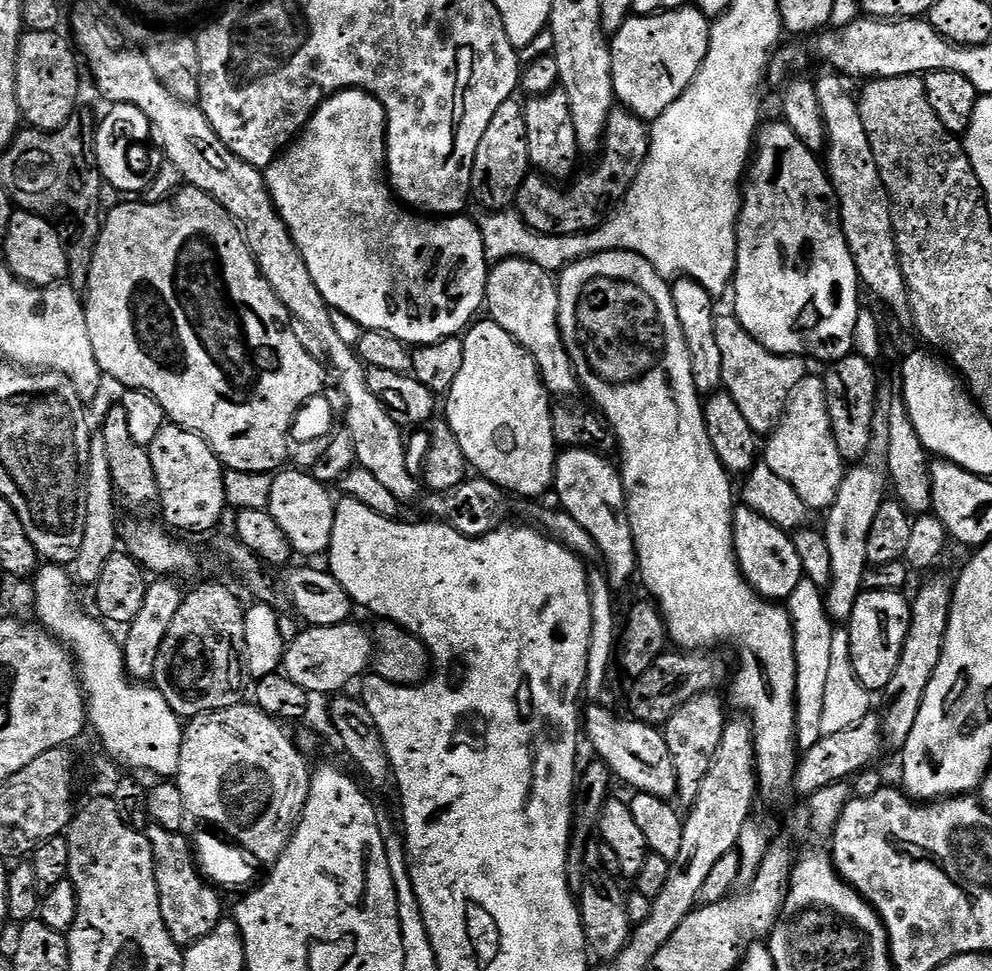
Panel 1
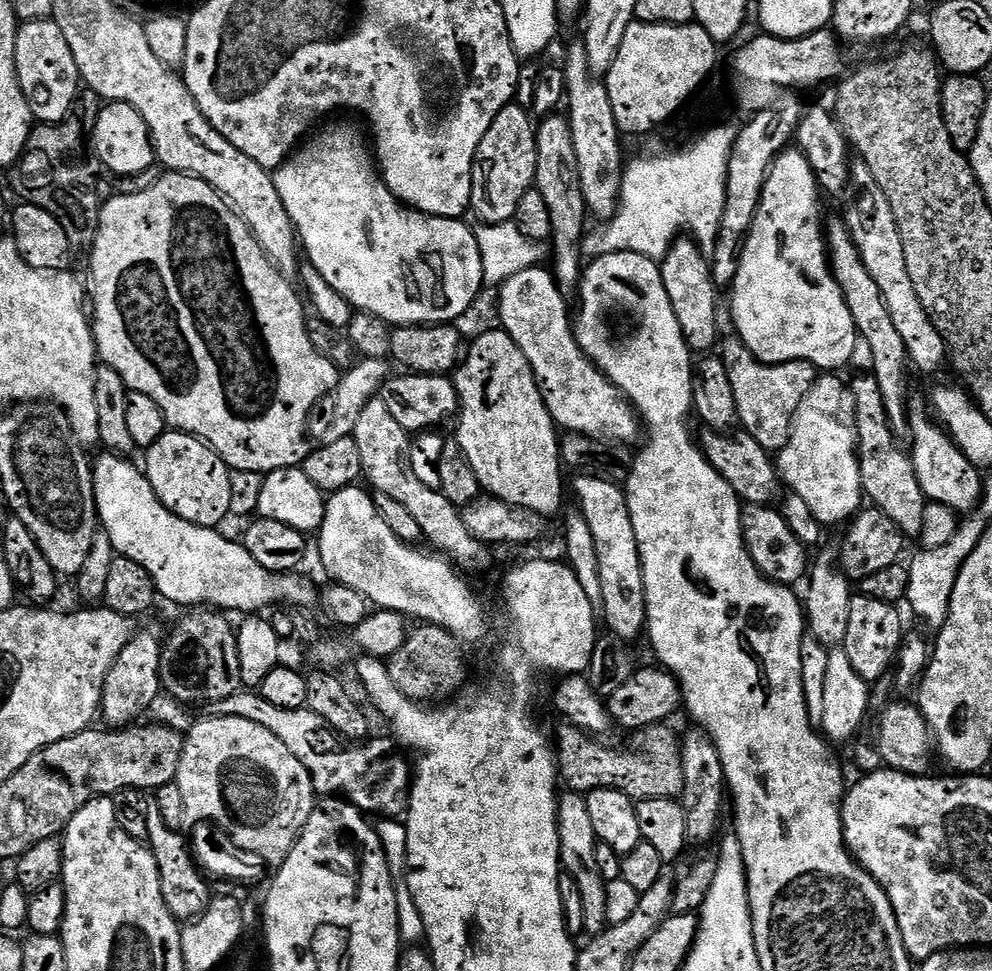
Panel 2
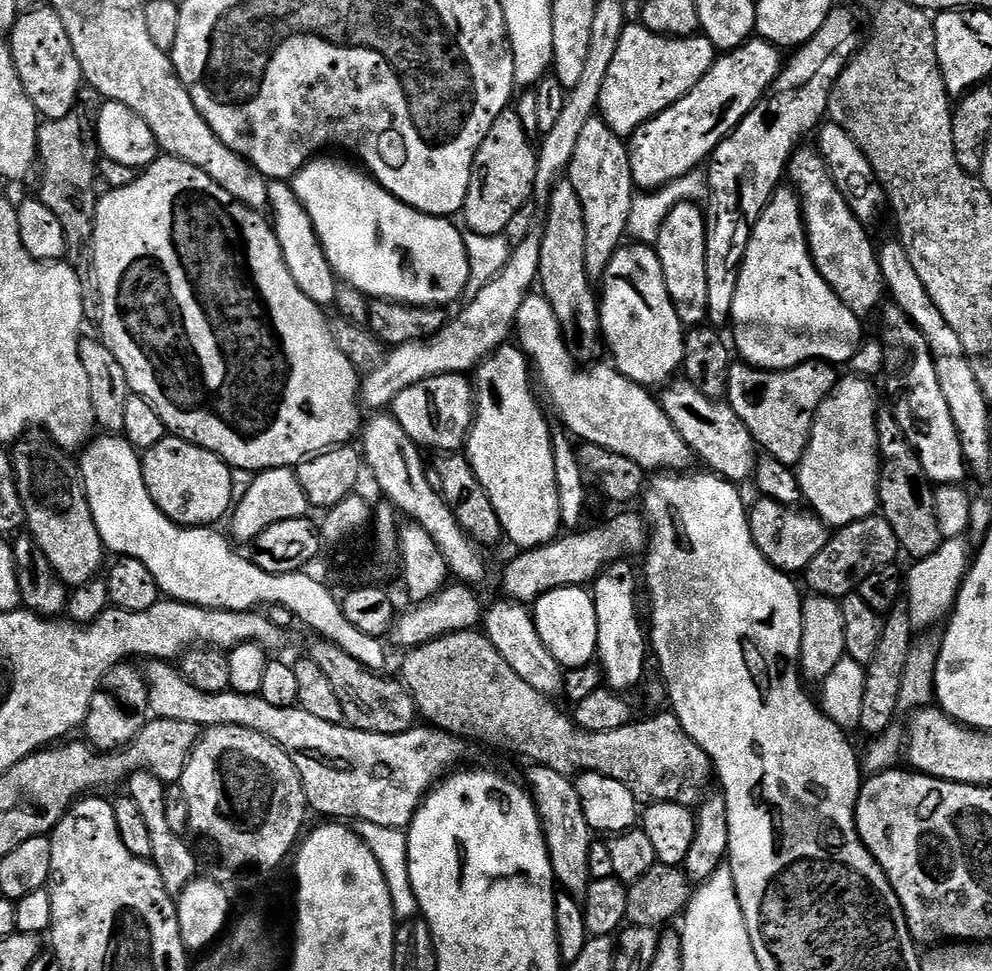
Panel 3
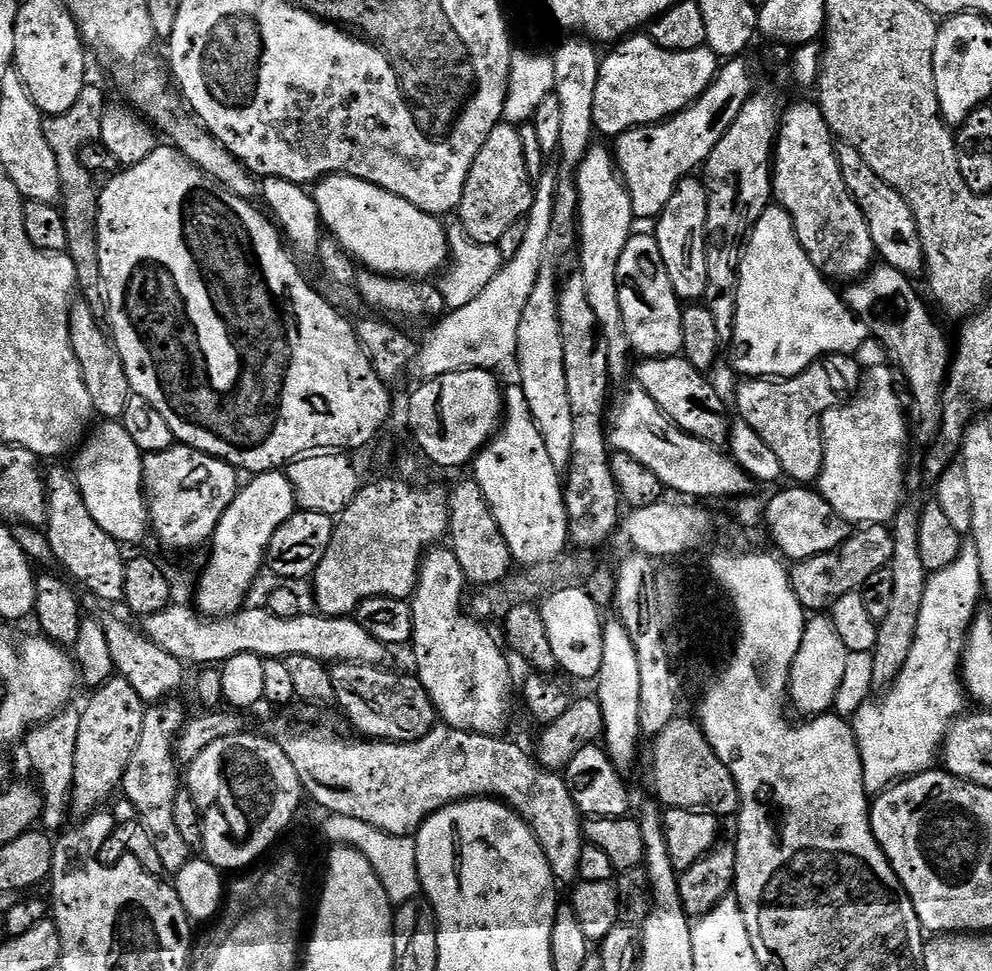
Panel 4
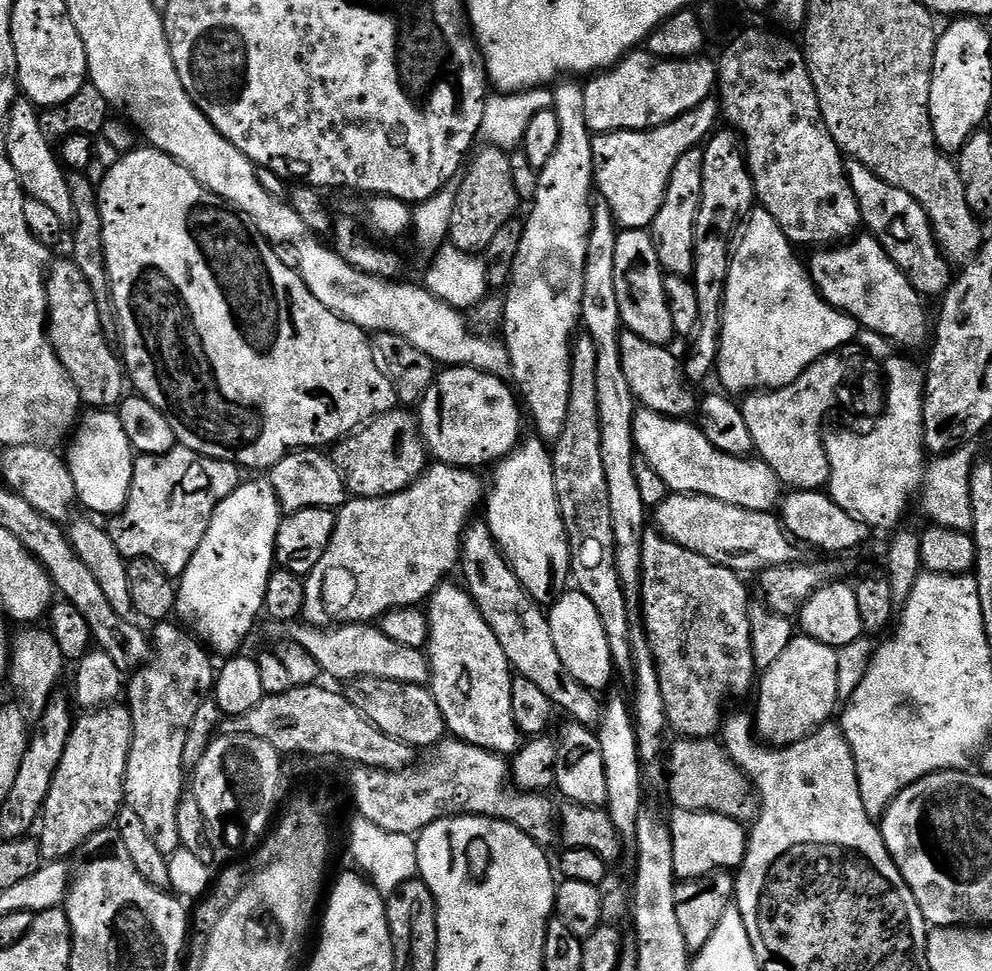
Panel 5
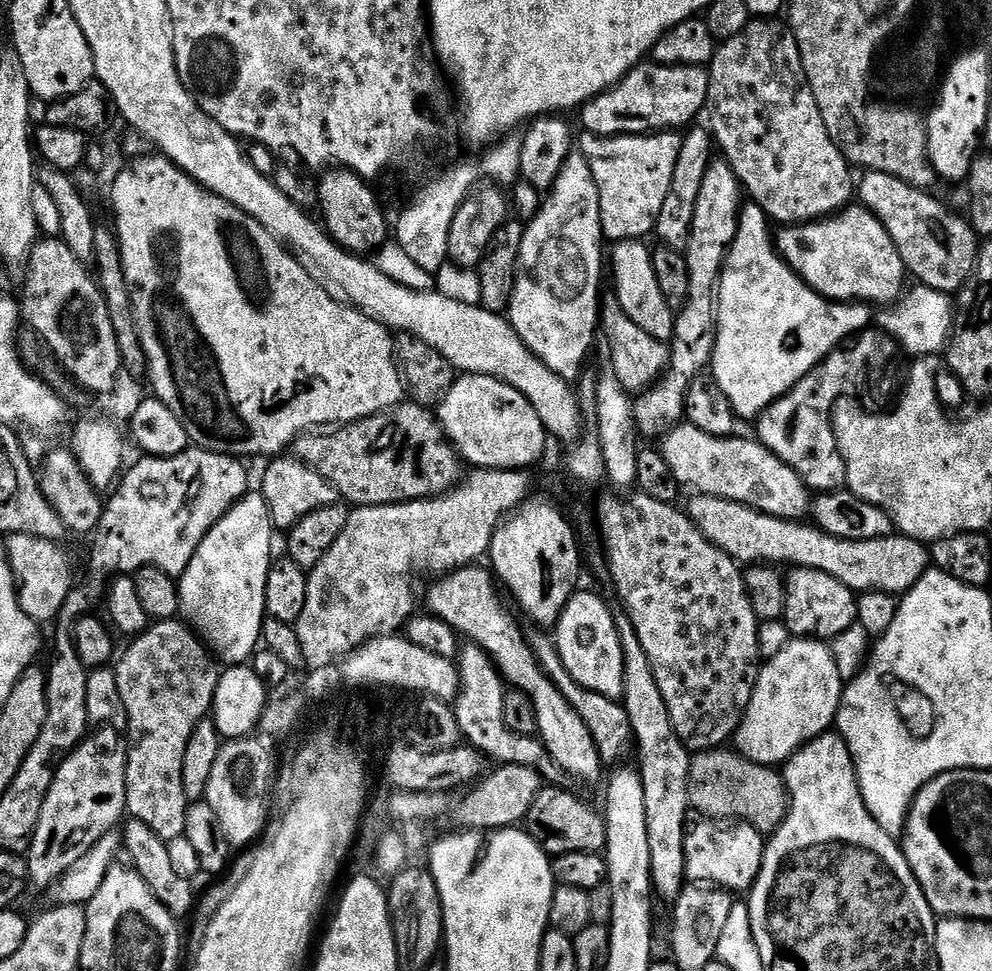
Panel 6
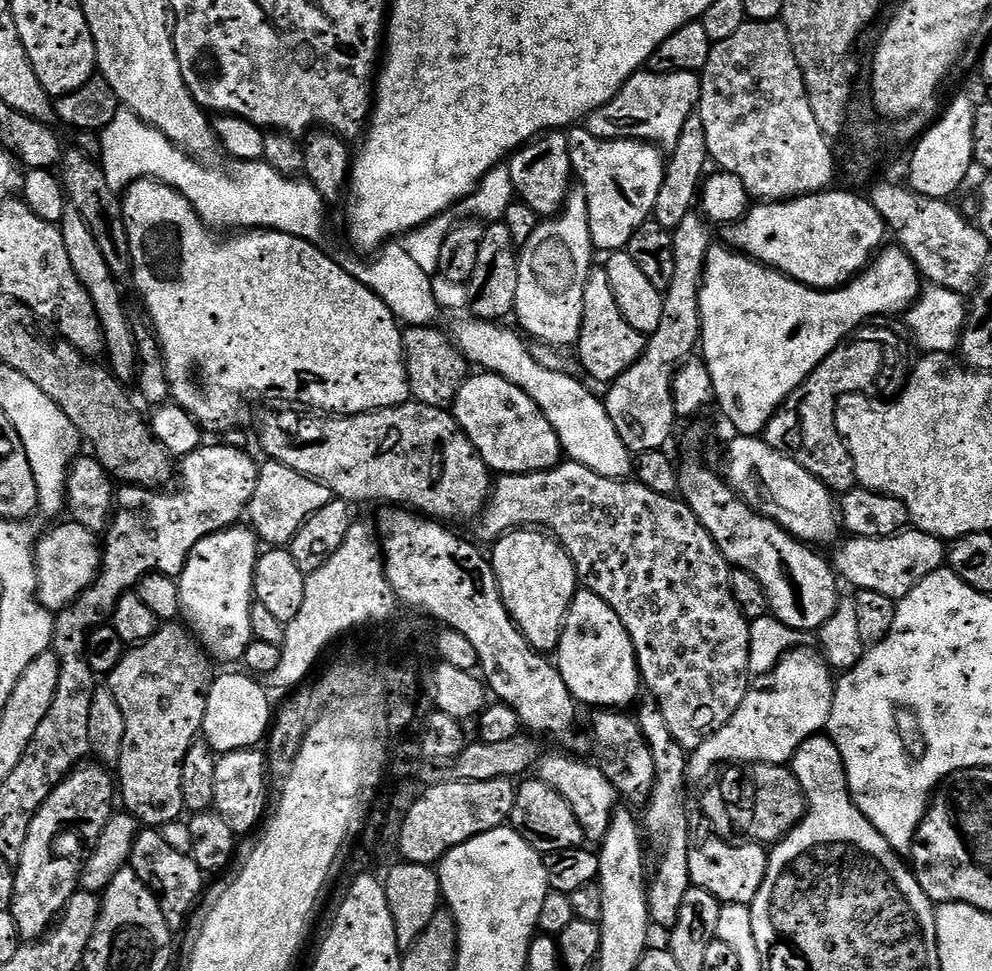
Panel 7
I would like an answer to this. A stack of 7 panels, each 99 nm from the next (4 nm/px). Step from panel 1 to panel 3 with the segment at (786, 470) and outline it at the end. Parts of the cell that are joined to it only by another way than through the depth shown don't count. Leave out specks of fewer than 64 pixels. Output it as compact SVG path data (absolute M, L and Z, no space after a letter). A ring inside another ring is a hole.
M848 374L848 377L841 379L836 387L832 389L832 395L828 396L820 403L820 408L816 412L816 417L812 423L812 433L810 442L806 446L806 454L800 460L798 465L798 475L800 477L800 491L803 499L808 500L807 507L815 512L825 524L833 529L844 528L848 524L858 522L867 516L877 515L878 505L880 503L880 447L878 446L878 434L876 433L876 418L878 407L876 408L876 392L872 389L873 381L861 375Z

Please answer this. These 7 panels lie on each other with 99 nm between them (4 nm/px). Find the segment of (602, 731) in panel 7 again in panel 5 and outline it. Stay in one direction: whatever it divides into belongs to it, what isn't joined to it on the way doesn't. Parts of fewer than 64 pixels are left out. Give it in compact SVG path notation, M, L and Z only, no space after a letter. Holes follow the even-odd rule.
M469 523L468 529L464 531L464 540L460 543L459 567L462 572L464 568L463 587L467 588L468 593L471 594L482 618L486 618L490 630L494 630L494 638L498 638L502 650L506 650L506 658L512 664L513 673L522 678L530 678L530 682L539 686L545 692L546 698L550 698L553 709L560 711L561 708L575 723L585 724L586 727L595 729L604 714L602 700L596 697L599 695L593 689L582 686L582 682L578 682L578 678L574 678L574 674L566 670L562 658L558 655L558 646L554 646L554 634L550 630L548 612L526 591L522 582L518 582L518 574L514 574L514 570L508 565L508 559L500 553L498 542L492 537L487 523L476 523Z

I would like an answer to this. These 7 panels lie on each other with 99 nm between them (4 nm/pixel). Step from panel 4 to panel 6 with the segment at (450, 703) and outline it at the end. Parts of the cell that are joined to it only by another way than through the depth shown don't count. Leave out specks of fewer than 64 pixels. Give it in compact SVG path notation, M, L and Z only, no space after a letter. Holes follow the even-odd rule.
M468 642L461 647L458 653L458 669L460 671L460 693L456 695L454 709L461 737L471 747L483 752L489 761L496 760L497 765L530 766L535 768L545 781L559 781L556 779L561 779L560 768L548 757L543 742L536 736L514 734L506 726L502 718L502 698L506 685L491 658L477 644Z

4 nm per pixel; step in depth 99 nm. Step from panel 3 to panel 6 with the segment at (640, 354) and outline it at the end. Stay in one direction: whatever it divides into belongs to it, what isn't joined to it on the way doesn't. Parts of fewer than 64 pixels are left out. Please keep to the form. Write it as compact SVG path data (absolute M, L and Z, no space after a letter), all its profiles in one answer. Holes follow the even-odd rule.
M643 239L622 240L613 243L610 248L610 276L616 279L614 295L622 306L622 310L637 326L642 326L650 338L671 341L672 331L676 325L673 309L669 308L666 298L662 298L662 289L658 286L658 278L654 275L652 251L644 245Z

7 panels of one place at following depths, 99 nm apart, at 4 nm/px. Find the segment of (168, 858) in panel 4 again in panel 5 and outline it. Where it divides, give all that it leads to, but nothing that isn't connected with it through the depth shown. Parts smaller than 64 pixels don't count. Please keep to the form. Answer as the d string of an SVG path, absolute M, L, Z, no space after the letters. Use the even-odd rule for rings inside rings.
M160 622L155 628L156 633L153 631L150 636L154 645L152 659L131 673L126 684L126 703L132 711L134 738L124 775L124 802L138 814L154 846L170 857L181 848L178 802L182 802L182 794L186 791L186 769L182 762L186 734L190 734L190 722L194 722L198 706L209 699L218 672L215 667L212 669L213 657L209 649L191 631L176 622Z

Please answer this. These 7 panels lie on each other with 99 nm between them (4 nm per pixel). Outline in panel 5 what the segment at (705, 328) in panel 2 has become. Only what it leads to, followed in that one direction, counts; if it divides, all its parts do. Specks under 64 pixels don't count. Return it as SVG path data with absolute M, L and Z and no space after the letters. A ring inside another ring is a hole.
M703 147L686 150L686 154L678 158L678 166L674 166L674 174L670 174L670 182L666 186L664 205L662 210L658 210L650 229L656 241L658 262L668 274L691 277L696 265L696 223L702 202L703 161Z

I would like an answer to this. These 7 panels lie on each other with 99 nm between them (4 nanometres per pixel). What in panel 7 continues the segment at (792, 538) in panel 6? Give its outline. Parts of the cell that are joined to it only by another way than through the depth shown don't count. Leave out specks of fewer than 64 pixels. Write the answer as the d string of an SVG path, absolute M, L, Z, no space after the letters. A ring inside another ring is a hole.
M905 530L897 532L894 536L886 538L855 538L845 539L845 544L836 552L834 568L841 581L849 580L853 584L853 589L861 592L873 592L874 594L886 594L886 598L900 601L918 582L922 582L927 576L933 576L941 571L946 564L946 544L938 539L934 534L926 534L919 530Z

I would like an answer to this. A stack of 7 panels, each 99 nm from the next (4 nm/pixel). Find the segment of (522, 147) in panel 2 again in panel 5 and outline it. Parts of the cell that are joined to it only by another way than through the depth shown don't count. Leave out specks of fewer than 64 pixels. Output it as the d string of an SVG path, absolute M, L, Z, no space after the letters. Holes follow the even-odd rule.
M484 146L481 149L480 153L477 151L471 157L459 181L461 184L456 192L456 205L452 208L452 221L446 224L446 236L450 243L473 254L487 250L494 234L498 234L499 228L506 226L506 222L513 220L517 215L516 207L522 204L518 190L514 188L511 155L502 148Z

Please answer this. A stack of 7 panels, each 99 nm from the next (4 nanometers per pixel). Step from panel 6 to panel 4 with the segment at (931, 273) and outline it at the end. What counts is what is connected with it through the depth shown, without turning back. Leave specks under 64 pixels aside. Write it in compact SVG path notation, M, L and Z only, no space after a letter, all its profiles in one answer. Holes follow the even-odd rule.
M841 143L836 157L842 170L842 178L866 218L870 238L874 238L877 257L883 263L894 266L909 278L916 278L919 272L921 275L925 271L924 252L920 249L918 226L906 198L902 198L902 194L898 194L898 190L894 190L886 182L882 182L882 178L878 178L878 174L874 174L874 170L870 170L870 166L866 166L862 154L858 154L858 150L854 150L854 146Z

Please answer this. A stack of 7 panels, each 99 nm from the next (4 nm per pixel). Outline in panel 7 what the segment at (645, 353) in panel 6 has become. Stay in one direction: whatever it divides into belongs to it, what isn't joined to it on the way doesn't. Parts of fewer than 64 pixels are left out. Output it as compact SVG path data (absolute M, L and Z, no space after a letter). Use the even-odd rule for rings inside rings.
M604 266L593 267L590 278L586 278L586 298L582 310L582 330L578 341L580 348L580 364L588 371L589 381L597 380L603 386L611 385L644 353L645 333L634 330L626 318L622 318L622 310L618 310L618 302L614 302L614 290L610 290L608 269Z

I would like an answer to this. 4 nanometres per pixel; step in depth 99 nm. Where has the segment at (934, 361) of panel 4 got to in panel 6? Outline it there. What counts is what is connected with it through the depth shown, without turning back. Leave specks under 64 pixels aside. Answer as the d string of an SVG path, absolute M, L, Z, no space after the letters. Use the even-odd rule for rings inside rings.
M863 206L841 208L839 212L822 220L810 220L807 224L790 224L779 229L774 236L776 250L782 259L794 269L804 283L812 287L825 300L833 302L867 302L872 306L891 306L900 300L905 291L906 269L894 246L894 238L886 234L886 226Z

